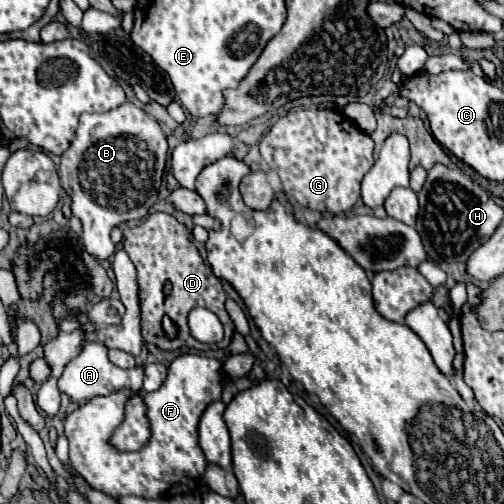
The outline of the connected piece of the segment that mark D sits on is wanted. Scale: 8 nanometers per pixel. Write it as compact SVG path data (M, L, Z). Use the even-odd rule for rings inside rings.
M153 212L143 222L123 230L123 250L129 254L131 262L137 270L139 284L139 302L141 302L141 332L143 338L161 350L179 350L179 348L195 348L199 350L199 342L191 336L187 316L193 308L203 306L213 310L225 328L225 338L219 342L219 348L227 348L233 336L233 322L225 312L225 290L221 282L213 276L211 268L203 262L199 250L187 236L187 228L179 224L171 214ZM165 282L171 284L171 292L165 294ZM167 296L167 310L165 310ZM161 316L171 316L179 324L179 336L175 340L167 340L161 330Z

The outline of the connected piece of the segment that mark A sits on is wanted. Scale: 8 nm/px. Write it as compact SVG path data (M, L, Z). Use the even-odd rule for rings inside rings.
M87 342L83 346L83 352L79 356L75 356L63 370L63 376L59 378L59 390L69 394L73 400L79 400L79 402L85 402L93 396L105 396L105 394L111 394L113 390L119 390L119 388L133 388L133 390L139 390L141 384L143 384L143 376L145 376L145 364L141 366L135 366L131 370L121 370L117 368L115 364L109 362L107 358L107 348L101 346L101 344L91 344Z

